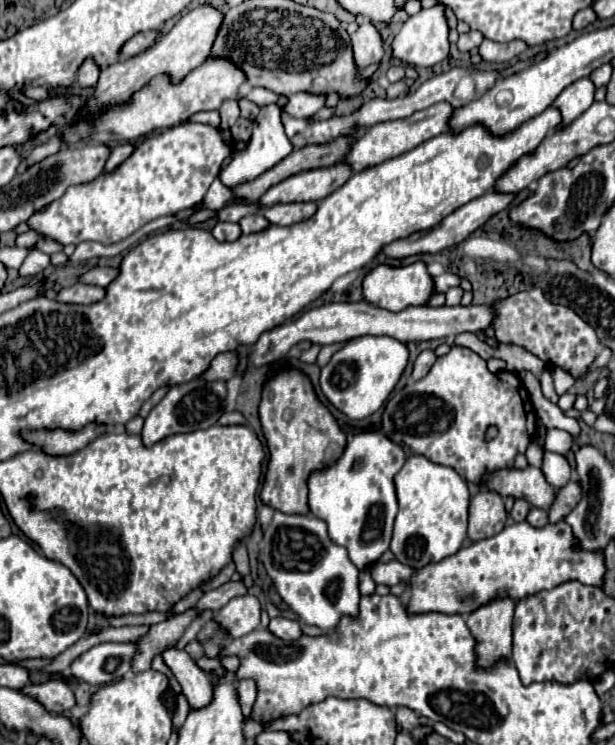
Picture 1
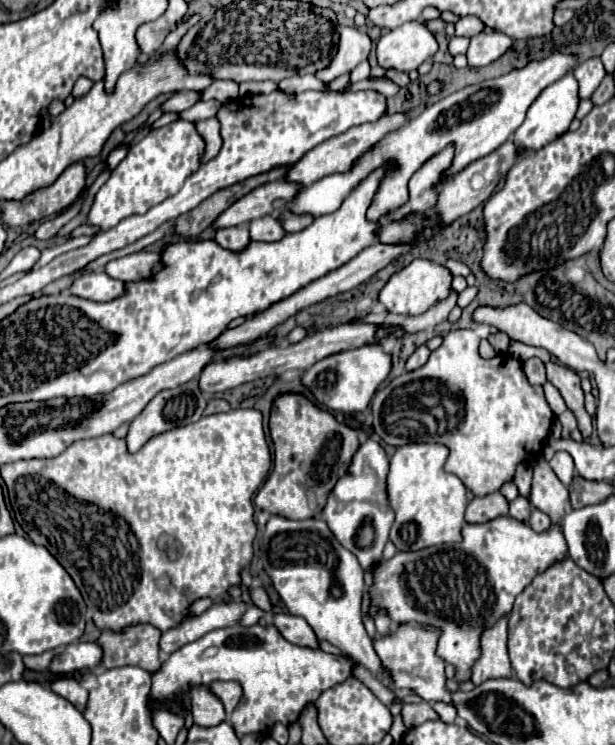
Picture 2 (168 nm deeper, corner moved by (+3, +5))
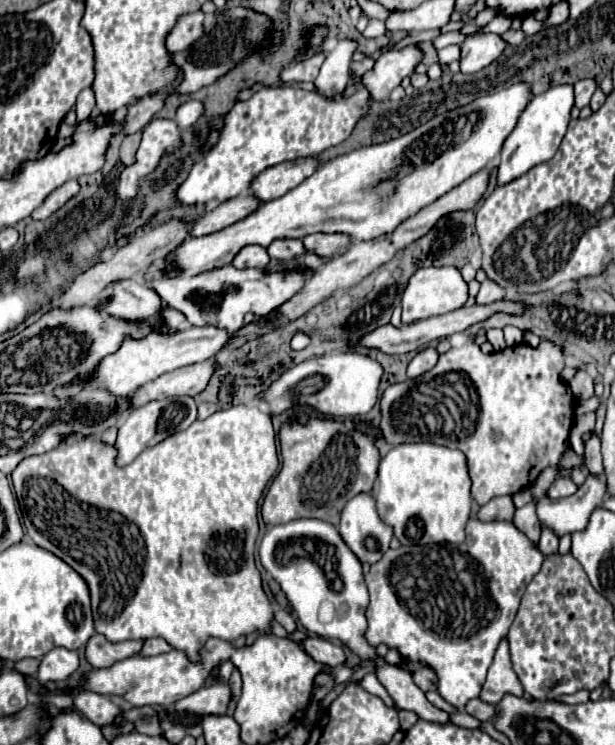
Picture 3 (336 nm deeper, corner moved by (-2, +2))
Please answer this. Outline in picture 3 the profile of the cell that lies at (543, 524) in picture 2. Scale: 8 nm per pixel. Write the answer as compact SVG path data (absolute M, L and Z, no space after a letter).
M543 529L541 541L539 541L539 551L543 555L553 555L553 553L557 553L557 547L559 547L557 535L553 535L553 531L549 531L549 529Z

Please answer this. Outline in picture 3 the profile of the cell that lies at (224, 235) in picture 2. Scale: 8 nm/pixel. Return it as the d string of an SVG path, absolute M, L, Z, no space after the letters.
M253 245L253 247L243 247L243 249L239 251L237 259L233 261L233 267L235 267L235 269L247 269L247 267L267 267L267 263L269 263L269 261L271 261L271 259L269 259L267 251L265 251L263 247Z

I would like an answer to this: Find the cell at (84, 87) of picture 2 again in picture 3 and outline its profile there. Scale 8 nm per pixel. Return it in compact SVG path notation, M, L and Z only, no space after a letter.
M85 89L85 91L79 93L75 109L77 109L77 121L85 121L93 113L93 109L95 109L95 95L93 95L91 89Z

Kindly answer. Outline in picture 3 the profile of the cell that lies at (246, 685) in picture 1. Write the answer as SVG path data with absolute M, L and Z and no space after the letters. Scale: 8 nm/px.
M215 683L211 687L201 687L195 693L173 703L179 713L193 713L199 717L223 715L231 699L231 689L227 683Z

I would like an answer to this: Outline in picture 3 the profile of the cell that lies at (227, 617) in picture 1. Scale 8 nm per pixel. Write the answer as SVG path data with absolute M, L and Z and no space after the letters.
M145 639L143 647L137 655L159 655L159 653L167 653L167 651L171 651L171 647L163 639Z

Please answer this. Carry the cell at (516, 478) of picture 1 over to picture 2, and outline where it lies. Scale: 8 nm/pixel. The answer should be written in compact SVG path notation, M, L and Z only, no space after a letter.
M540 462L540 466L534 468L530 502L534 508L540 508L542 512L546 512L552 518L552 522L560 522L560 518L568 508L568 490L556 478L548 462Z

